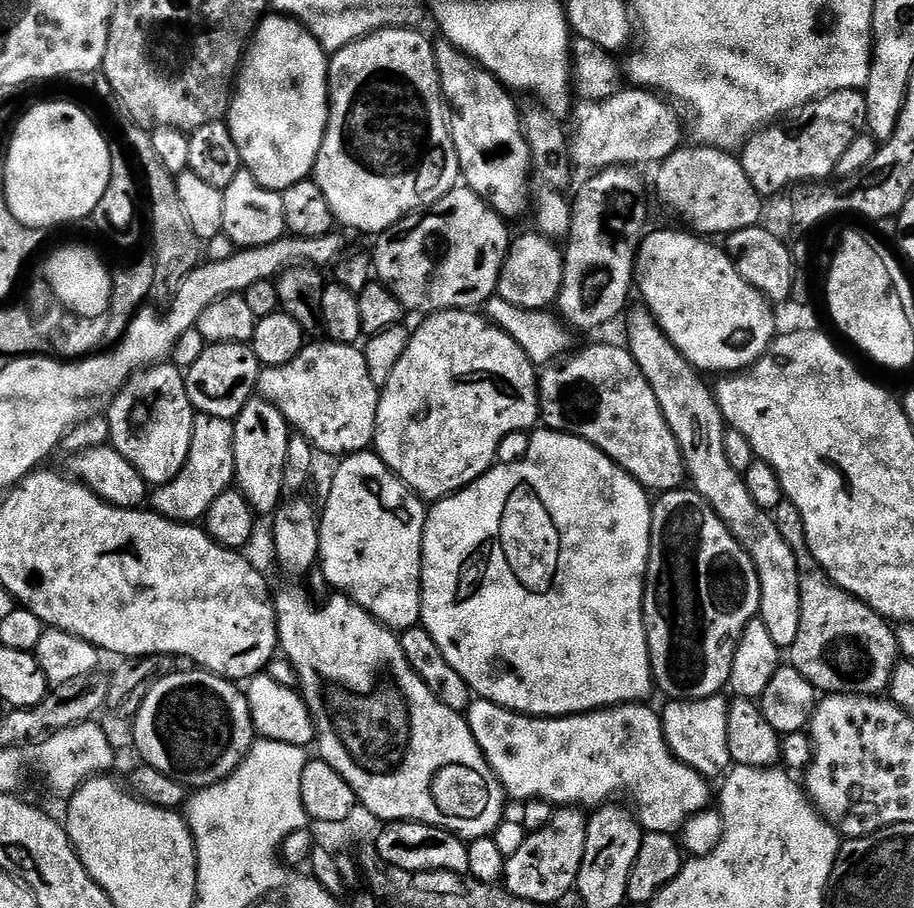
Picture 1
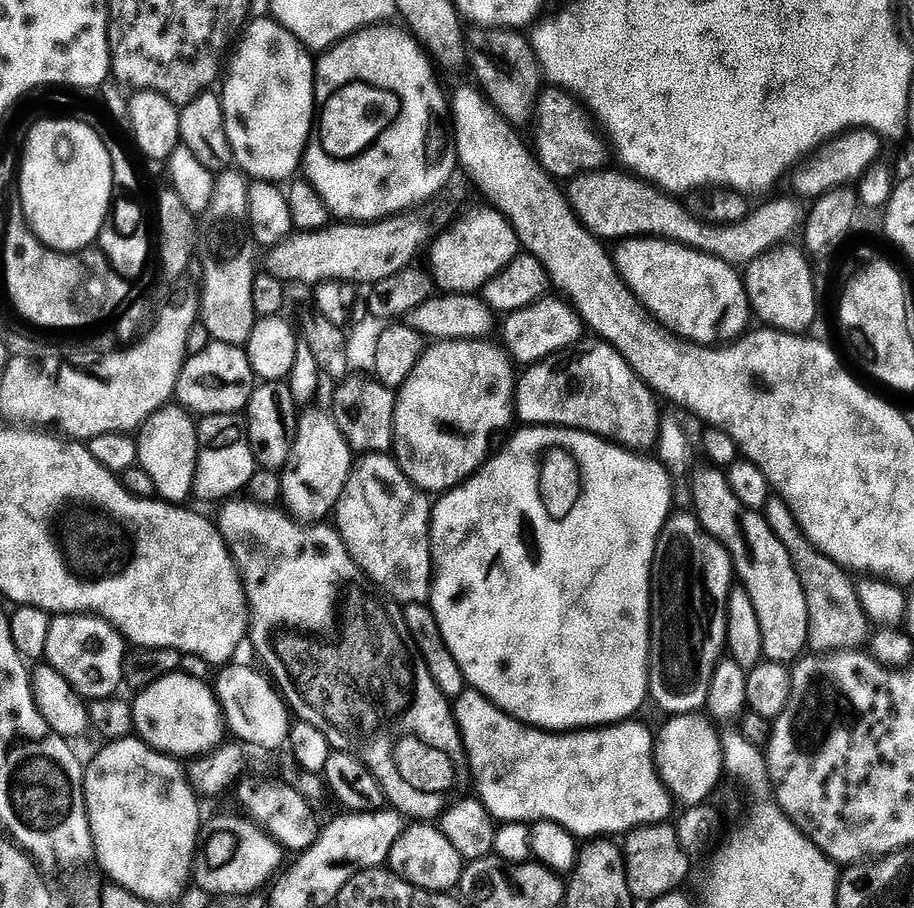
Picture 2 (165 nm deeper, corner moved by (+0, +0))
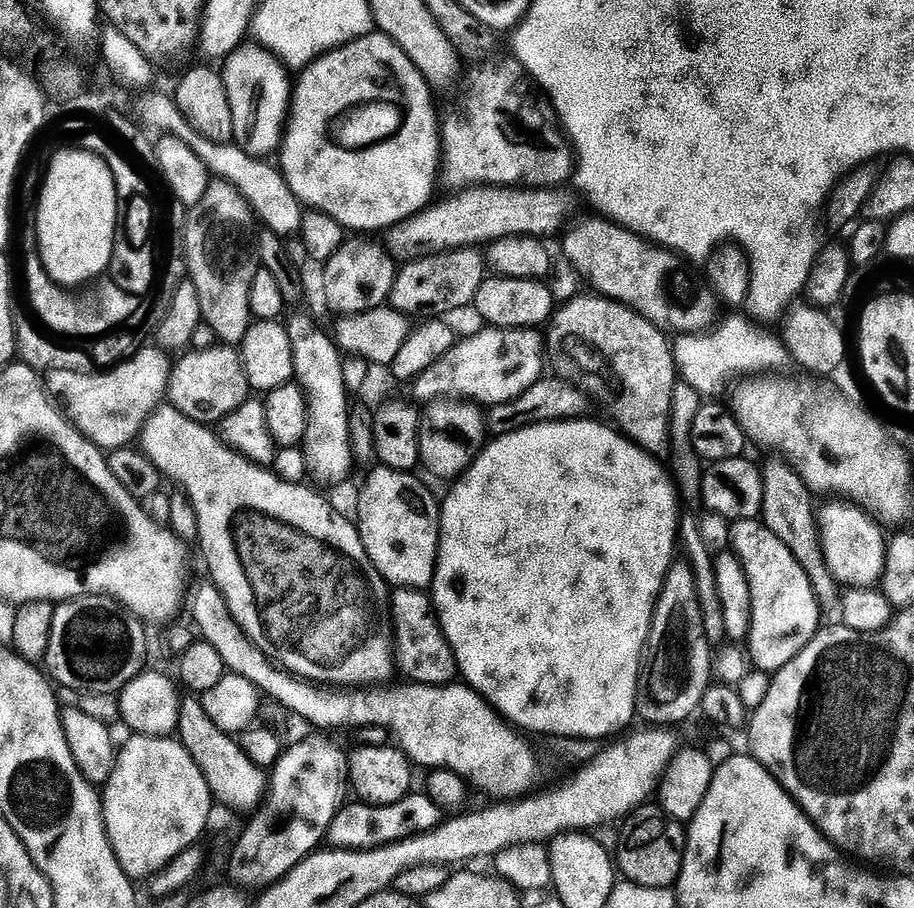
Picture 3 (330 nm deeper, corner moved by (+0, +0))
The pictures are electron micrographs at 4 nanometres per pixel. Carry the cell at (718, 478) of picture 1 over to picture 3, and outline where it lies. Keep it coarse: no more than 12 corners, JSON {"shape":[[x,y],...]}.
{"shape":[[759,519],[731,525],[750,582],[746,652],[775,674],[816,637],[806,570]]}

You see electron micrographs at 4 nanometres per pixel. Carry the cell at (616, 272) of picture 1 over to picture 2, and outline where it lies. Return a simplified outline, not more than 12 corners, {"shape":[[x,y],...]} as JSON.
{"shape":[[563,298],[503,317],[503,347],[535,366],[578,343],[586,325]]}

